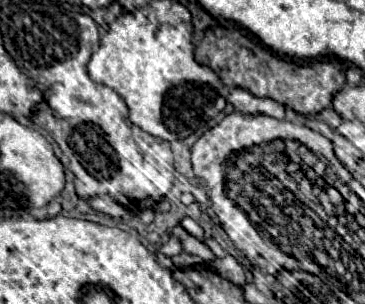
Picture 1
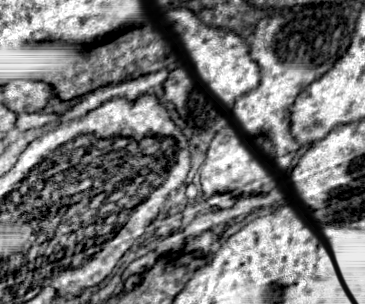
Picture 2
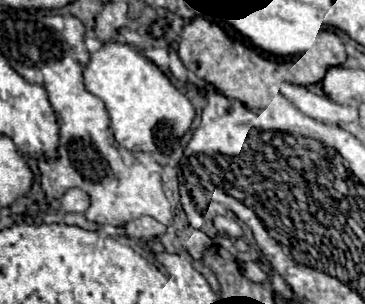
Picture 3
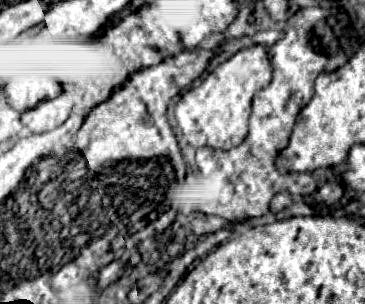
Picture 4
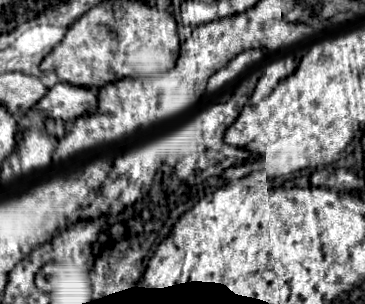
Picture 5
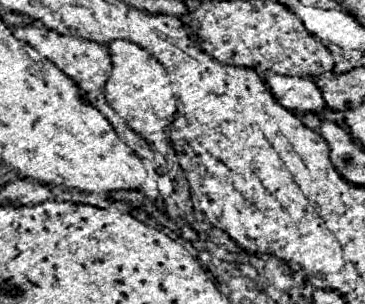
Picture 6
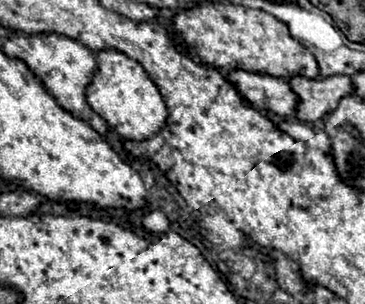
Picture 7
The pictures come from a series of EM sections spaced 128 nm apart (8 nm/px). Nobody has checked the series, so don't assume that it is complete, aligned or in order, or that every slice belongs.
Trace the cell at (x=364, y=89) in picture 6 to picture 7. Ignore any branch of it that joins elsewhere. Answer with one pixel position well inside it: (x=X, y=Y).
(x=316, y=99)

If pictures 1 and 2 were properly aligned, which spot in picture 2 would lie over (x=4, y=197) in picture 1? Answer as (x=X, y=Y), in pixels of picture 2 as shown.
(x=341, y=209)

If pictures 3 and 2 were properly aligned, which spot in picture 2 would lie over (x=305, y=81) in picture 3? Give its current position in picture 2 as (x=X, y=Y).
(x=77, y=88)

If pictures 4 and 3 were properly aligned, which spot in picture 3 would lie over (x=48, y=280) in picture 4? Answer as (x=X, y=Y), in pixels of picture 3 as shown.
(x=320, y=277)

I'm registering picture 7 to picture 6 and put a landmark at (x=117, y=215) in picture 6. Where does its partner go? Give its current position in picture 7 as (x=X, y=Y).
(x=107, y=222)

